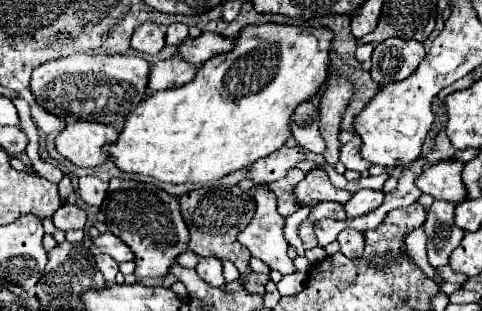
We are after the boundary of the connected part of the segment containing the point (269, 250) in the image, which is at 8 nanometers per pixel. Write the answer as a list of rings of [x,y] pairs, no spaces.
[[[257,185],[251,189],[251,197],[257,205],[255,209],[255,215],[251,219],[251,223],[245,227],[245,231],[239,233],[239,241],[251,251],[251,257],[257,257],[261,259],[263,263],[267,263],[271,269],[283,273],[283,275],[289,275],[295,271],[295,265],[293,261],[289,259],[287,255],[287,241],[283,237],[283,225],[285,225],[285,219],[277,213],[277,201],[275,201],[275,195],[271,193],[269,185]]]

